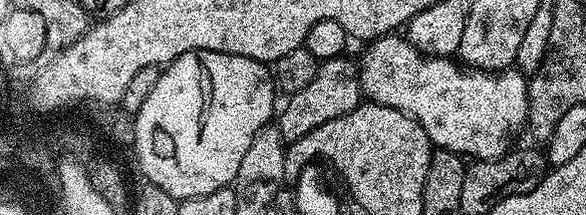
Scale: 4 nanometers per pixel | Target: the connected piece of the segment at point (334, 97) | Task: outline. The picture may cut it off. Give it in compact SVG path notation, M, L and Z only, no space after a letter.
M347 58L322 60L313 81L309 81L305 89L290 95L284 107L282 104L277 115L277 126L284 144L305 137L305 133L313 133L317 125L325 125L325 121L333 121L333 117L341 117L359 106L361 102L359 68L354 58Z

